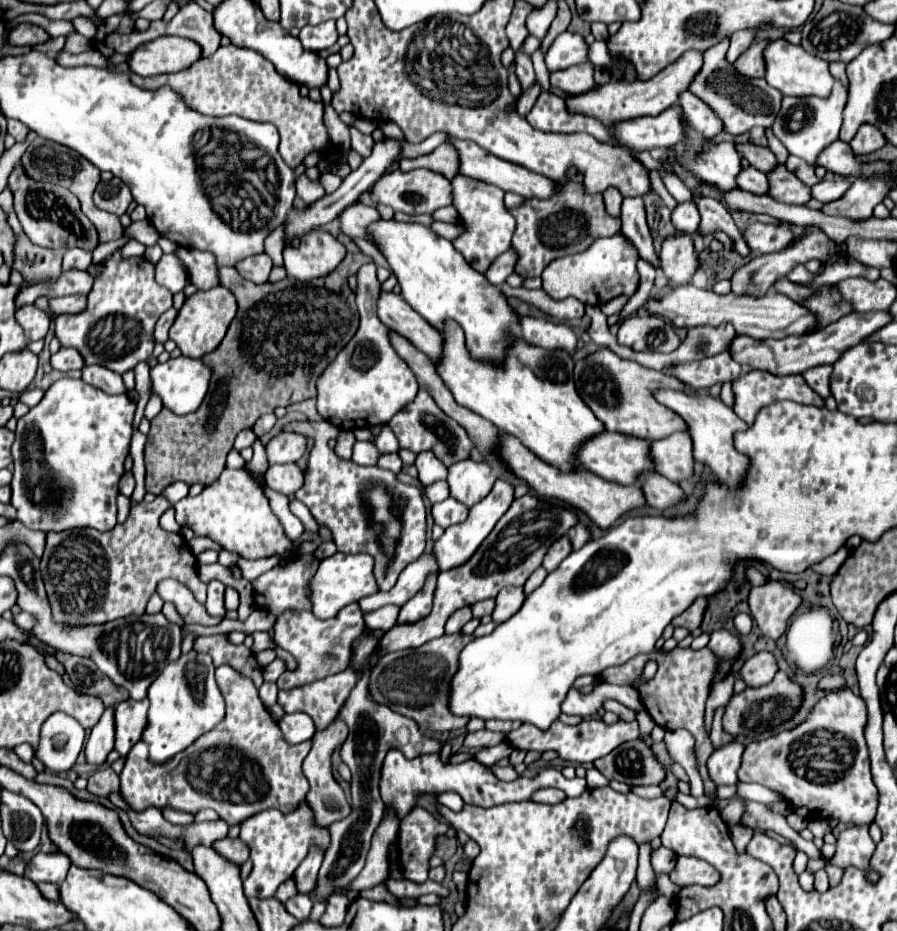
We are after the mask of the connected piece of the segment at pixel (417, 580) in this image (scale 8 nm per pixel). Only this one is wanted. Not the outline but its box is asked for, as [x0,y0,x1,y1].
[359,555,438,613]

